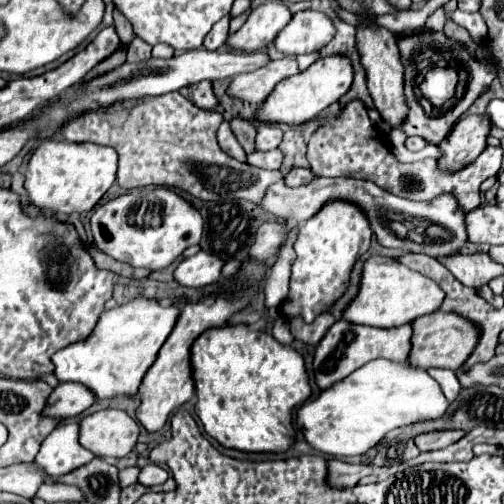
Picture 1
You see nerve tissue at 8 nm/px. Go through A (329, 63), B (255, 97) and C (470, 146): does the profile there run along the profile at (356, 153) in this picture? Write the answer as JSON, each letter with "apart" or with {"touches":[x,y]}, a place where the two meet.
{"A":{"touches":[328,106]},"B":"apart","C":{"touches":[462,168]}}

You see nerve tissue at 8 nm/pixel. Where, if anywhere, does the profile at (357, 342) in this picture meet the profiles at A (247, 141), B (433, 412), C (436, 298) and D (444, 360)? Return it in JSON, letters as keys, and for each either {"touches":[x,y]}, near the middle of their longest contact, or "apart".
{"A":"apart","B":{"touches":[362,366]},"C":{"touches":[374,326]},"D":{"touches":[410,342]}}

